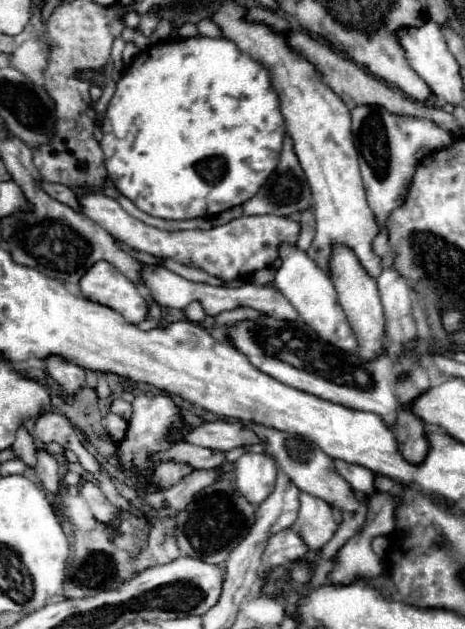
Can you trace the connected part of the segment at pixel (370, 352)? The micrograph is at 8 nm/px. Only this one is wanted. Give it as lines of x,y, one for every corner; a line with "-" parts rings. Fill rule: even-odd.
335,243
331,247
331,261
329,261
329,275
331,281
337,289
339,295
339,305
343,307
351,329
357,333
359,339
359,353
363,359
375,359
379,355
383,355
383,339
385,339
385,317
383,317
383,307
379,301
379,291
377,291
377,279
373,279
365,267
361,265
361,261
357,259
357,255
353,253
353,249
345,247
343,243

